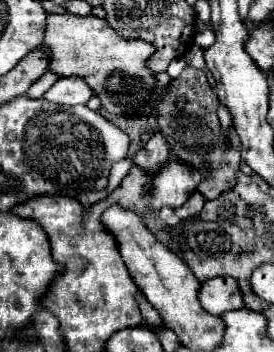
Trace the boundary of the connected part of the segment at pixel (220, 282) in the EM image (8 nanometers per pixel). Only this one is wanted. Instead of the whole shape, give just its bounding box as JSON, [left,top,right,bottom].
[199,276,245,316]

